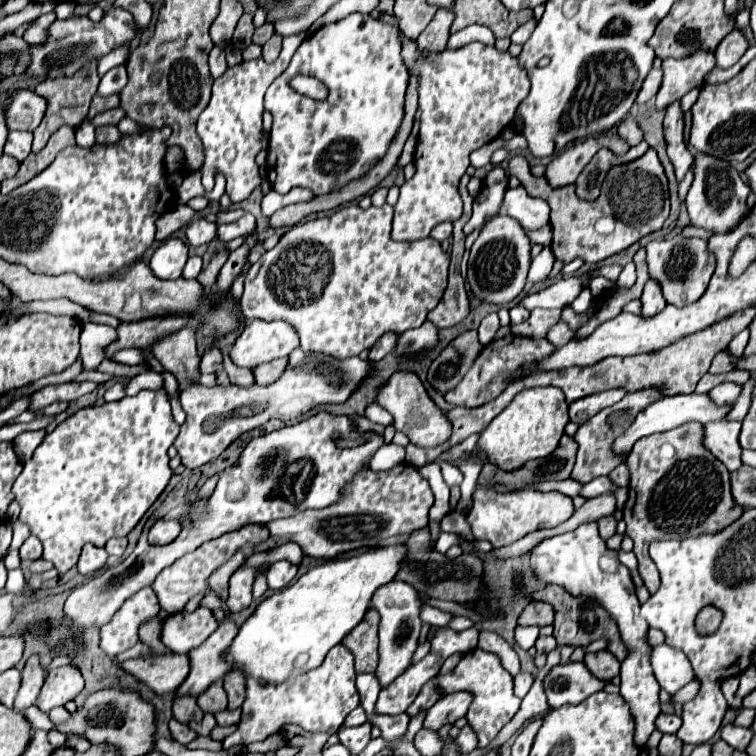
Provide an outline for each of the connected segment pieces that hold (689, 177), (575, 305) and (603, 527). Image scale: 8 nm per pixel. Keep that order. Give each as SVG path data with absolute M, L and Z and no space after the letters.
M694 164L691 165L690 169L686 173L685 177L683 178L682 181L679 182L678 184L678 196L680 201L684 201L690 187L693 181L693 169L694 169Z
M582 291L582 293L572 301L572 305L570 305L570 307L572 307L572 311L574 311L574 313L578 313L578 315L580 315L582 311L586 311L586 307L588 307L590 303L592 303L592 295L590 295L590 293L586 293L586 291Z
M612 515L602 517L602 519L598 519L598 527L600 527L600 537L608 539L616 533L616 519Z

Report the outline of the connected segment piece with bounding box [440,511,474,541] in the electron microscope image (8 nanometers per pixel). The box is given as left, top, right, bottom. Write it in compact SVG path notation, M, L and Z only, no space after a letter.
M452 511L450 515L446 515L446 519L442 519L440 525L442 525L442 531L446 531L446 533L464 535L468 541L474 541L474 535L470 533L470 525L468 525L466 517L458 511Z

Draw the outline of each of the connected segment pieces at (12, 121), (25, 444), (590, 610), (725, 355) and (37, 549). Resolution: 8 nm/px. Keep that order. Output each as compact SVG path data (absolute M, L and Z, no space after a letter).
M16 91L6 109L6 123L12 131L34 131L42 121L46 101L34 91Z
M40 429L40 431L20 433L20 435L14 439L14 447L20 451L22 461L28 461L28 459L32 457L32 453L36 451L36 447L42 443L44 437L46 437L46 429Z
M546 585L542 591L536 591L532 595L532 599L536 601L546 601L554 607L556 611L556 621L554 621L554 637L558 641L558 645L572 645L572 647L586 647L588 643L606 637L610 641L608 651L618 659L624 661L628 655L628 647L622 643L620 633L618 633L618 625L614 621L614 617L602 609L602 605L596 599L584 597L584 595L570 595L564 587L560 585Z
M721 351L713 358L708 372L711 374L727 373L735 368L736 361L737 357L729 351Z
M30 535L24 541L24 545L20 547L20 559L22 561L34 561L34 559L40 559L40 557L42 557L42 543L34 535Z

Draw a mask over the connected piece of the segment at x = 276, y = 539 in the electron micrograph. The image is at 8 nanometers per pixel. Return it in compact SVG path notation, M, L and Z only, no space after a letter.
M400 463L400 465L396 465L388 471L380 471L380 473L360 471L342 489L342 497L334 505L324 507L322 511L314 511L314 509L312 511L300 511L298 515L266 523L266 529L268 529L270 535L254 551L260 553L260 551L268 551L272 547L284 545L288 541L294 541L302 547L302 553L308 555L308 557L332 559L340 553L348 553L348 551L354 551L354 549L360 549L360 547L372 547L372 545L378 545L380 541L386 541L390 537L406 535L406 533L412 533L412 531L418 531L418 529L426 527L428 525L428 511L430 511L432 503L434 503L434 495L430 491L428 481L420 475L420 471L416 467L410 467L408 463Z

